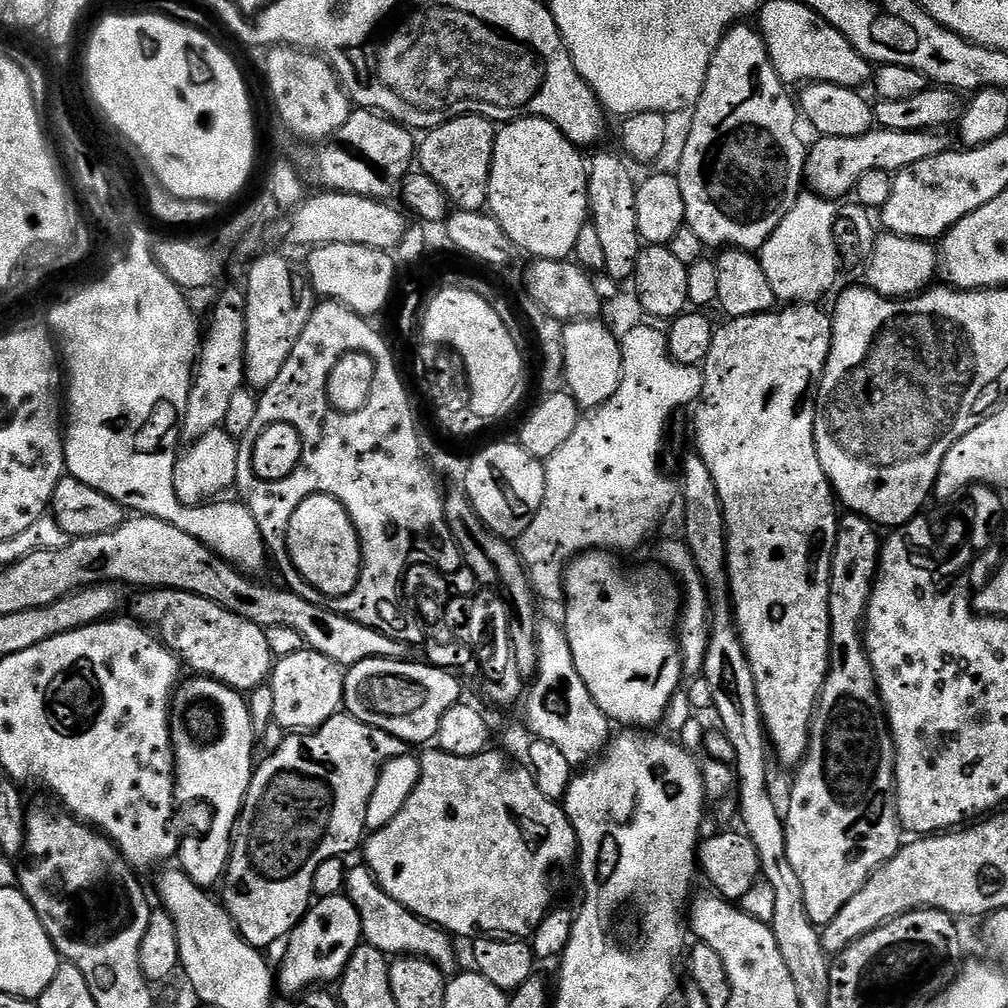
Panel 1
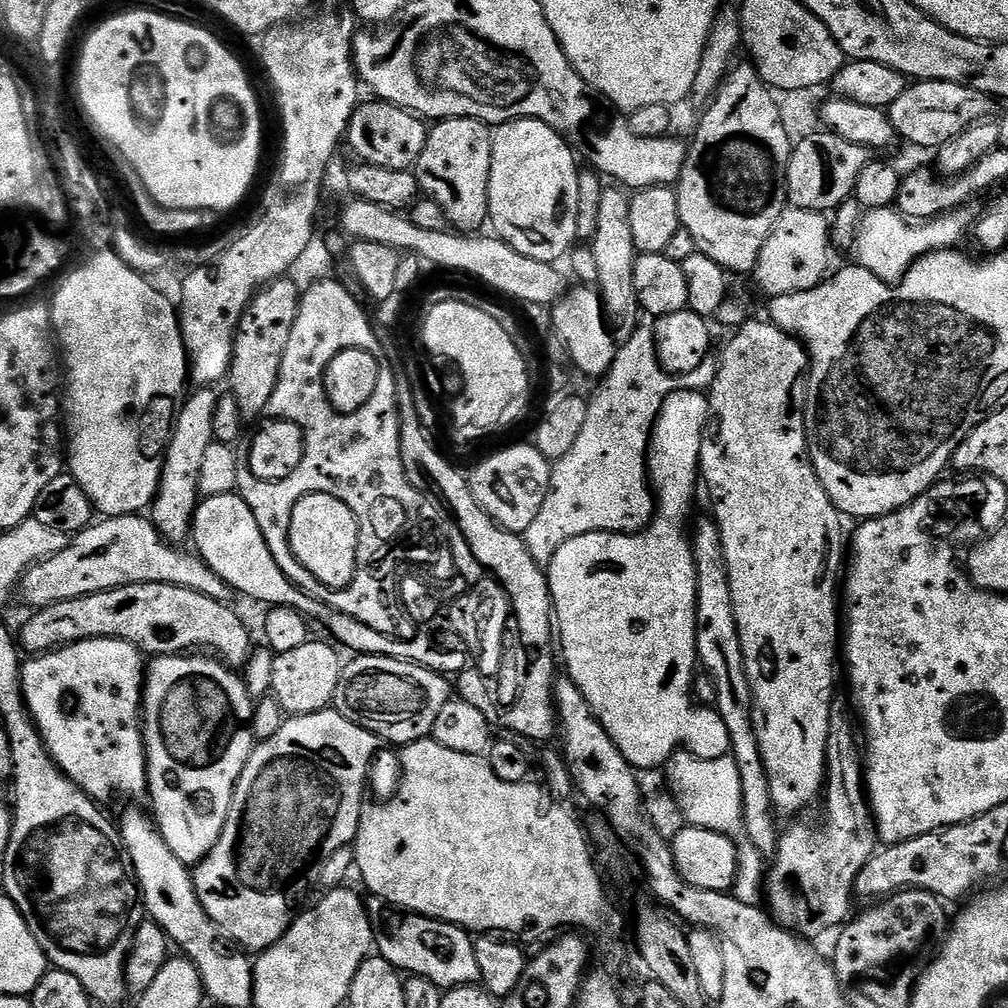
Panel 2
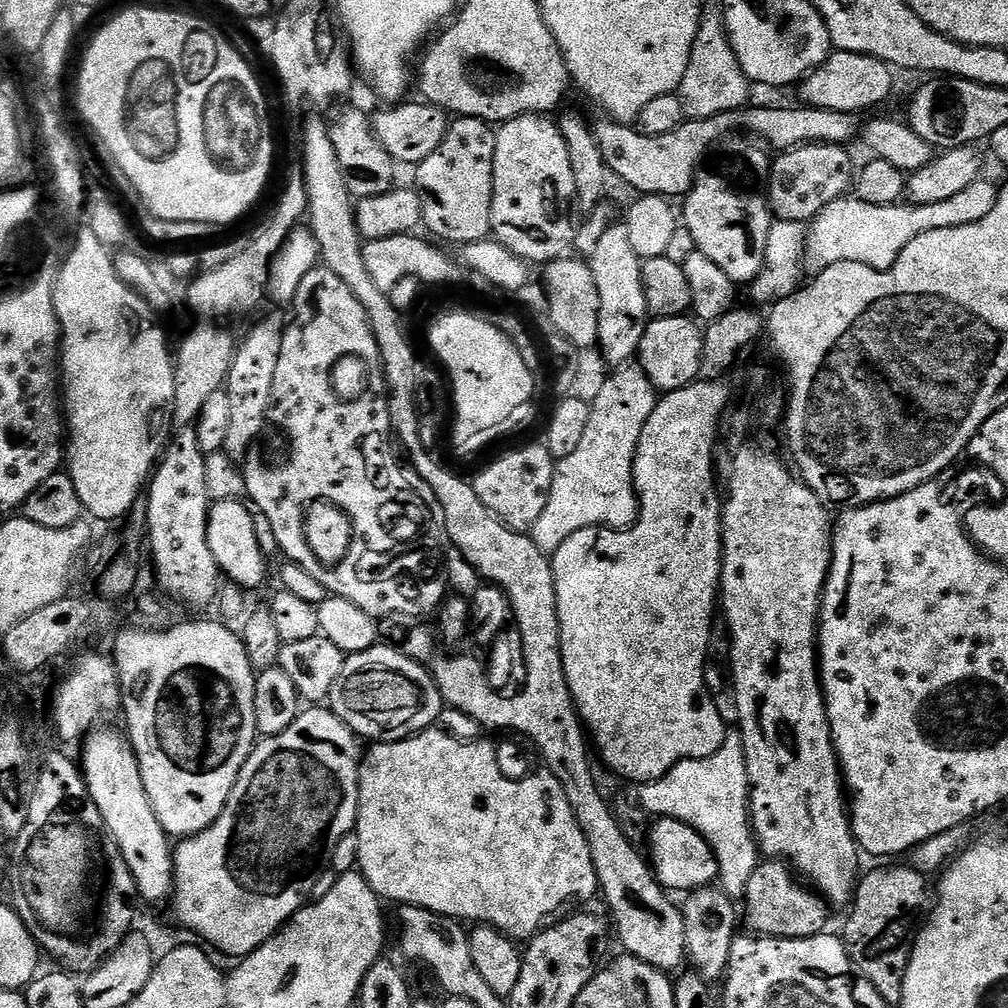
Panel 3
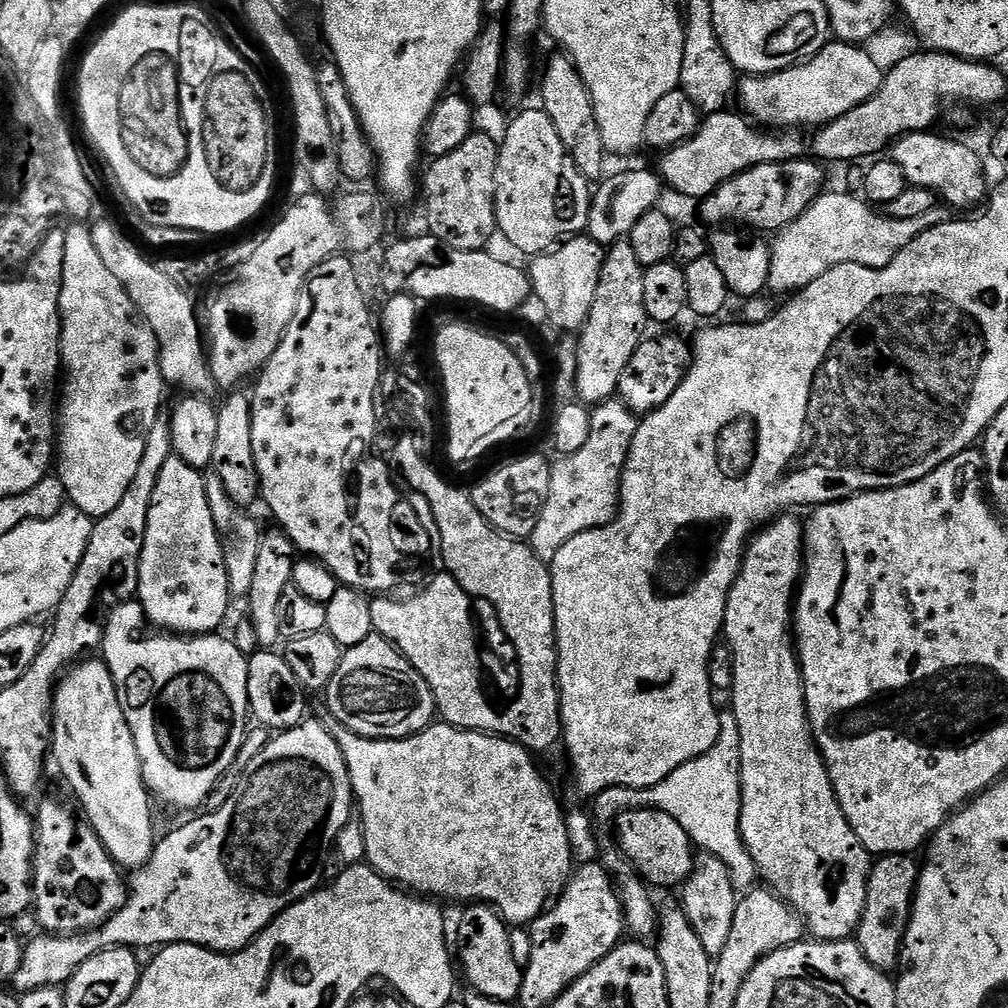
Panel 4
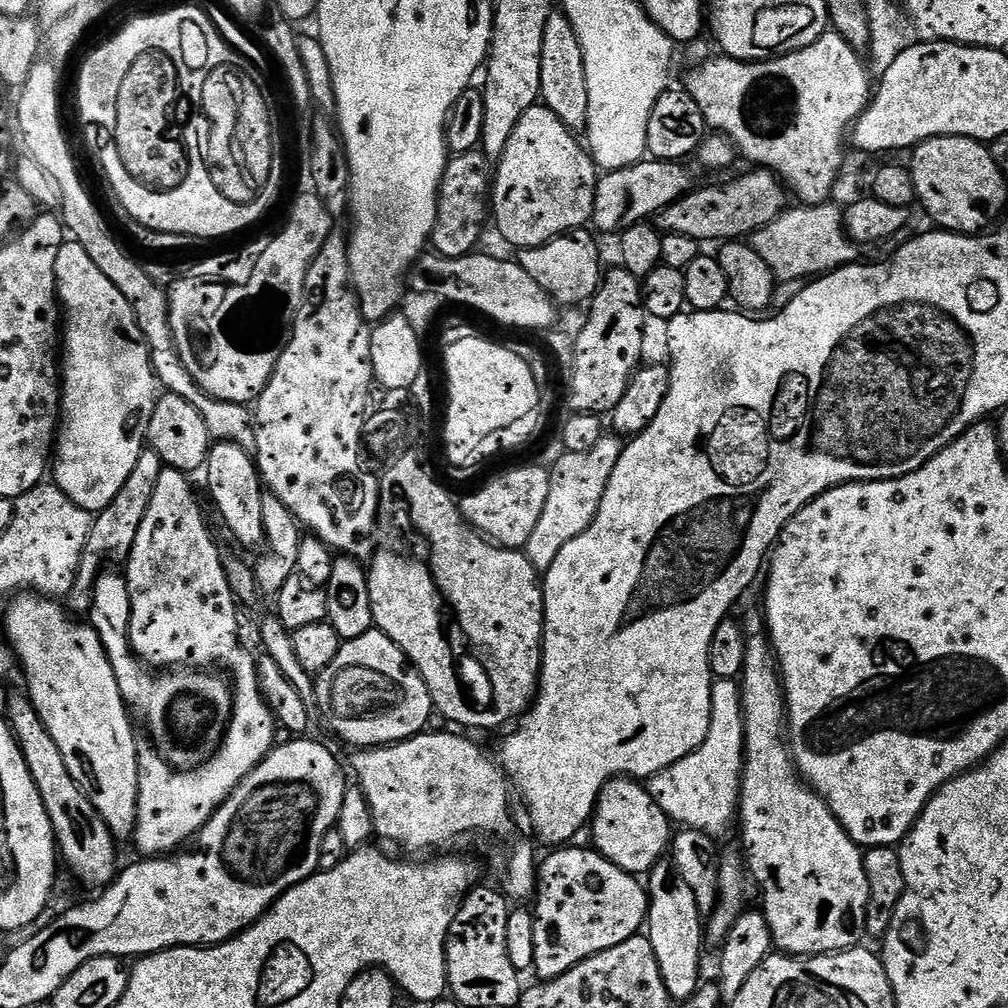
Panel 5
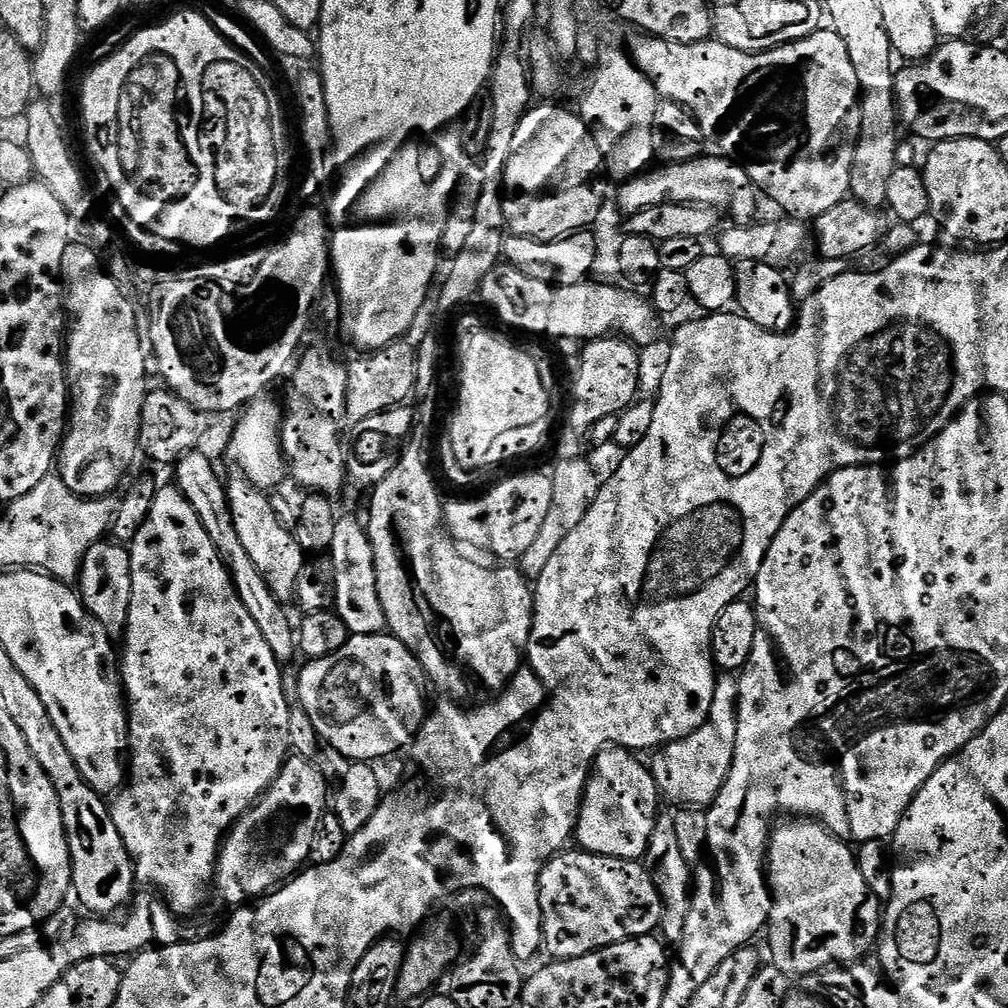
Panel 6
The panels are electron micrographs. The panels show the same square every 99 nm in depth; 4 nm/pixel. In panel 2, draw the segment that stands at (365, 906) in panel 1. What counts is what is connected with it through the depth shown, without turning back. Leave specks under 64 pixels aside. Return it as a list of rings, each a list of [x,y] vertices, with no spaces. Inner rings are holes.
[[[373,895],[367,897],[366,907],[372,920],[375,951],[401,973],[426,978],[441,990],[480,984],[478,958],[474,955],[476,946],[465,929],[441,920],[431,920],[429,916],[420,916],[417,912],[397,910]]]

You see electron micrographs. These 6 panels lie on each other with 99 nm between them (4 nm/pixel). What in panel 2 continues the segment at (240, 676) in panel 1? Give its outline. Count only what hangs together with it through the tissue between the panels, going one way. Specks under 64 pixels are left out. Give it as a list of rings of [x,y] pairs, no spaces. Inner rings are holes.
[[[158,582],[122,586],[82,598],[70,598],[66,602],[54,602],[50,606],[33,611],[32,617],[25,622],[24,629],[18,632],[18,644],[25,653],[43,654],[55,652],[67,644],[77,644],[83,640],[129,640],[141,653],[152,658],[178,656],[191,653],[193,650],[203,650],[205,653],[215,654],[229,668],[240,670],[252,656],[254,643],[252,644],[252,636],[248,633],[243,618],[231,608],[232,606],[231,603],[206,598],[206,594],[198,594],[182,586]]]

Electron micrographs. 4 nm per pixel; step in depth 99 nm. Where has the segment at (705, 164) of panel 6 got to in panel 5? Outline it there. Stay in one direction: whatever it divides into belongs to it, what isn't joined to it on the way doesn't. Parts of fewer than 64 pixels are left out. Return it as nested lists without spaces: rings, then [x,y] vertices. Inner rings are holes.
[[[650,158],[620,171],[605,173],[597,181],[595,192],[592,222],[593,225],[596,224],[596,230],[601,233],[619,233],[657,215],[666,206],[680,200],[694,186],[686,167],[688,166],[677,161]]]

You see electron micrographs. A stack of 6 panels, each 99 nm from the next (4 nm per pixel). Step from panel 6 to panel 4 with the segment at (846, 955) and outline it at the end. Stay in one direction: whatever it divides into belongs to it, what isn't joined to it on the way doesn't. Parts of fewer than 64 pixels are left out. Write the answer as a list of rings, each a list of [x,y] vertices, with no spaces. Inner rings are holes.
[[[792,514],[781,515],[767,526],[761,527],[748,541],[744,549],[744,561],[740,564],[740,572],[736,576],[736,581],[726,602],[722,636],[732,652],[732,661],[734,662],[734,686],[730,693],[730,699],[732,699],[730,710],[736,715],[738,734],[740,735],[740,837],[754,862],[759,879],[803,920],[807,935],[813,941],[847,940],[855,933],[858,922],[862,918],[862,910],[866,902],[870,854],[862,846],[858,834],[854,834],[846,814],[842,814],[842,806],[838,802],[838,798],[834,794],[834,786],[830,782],[828,765],[825,764],[816,748],[816,740],[812,737],[812,727],[808,721],[804,680],[800,677],[800,658],[796,655],[794,643],[794,597],[798,591],[803,570],[804,524],[801,521],[796,521]]]

